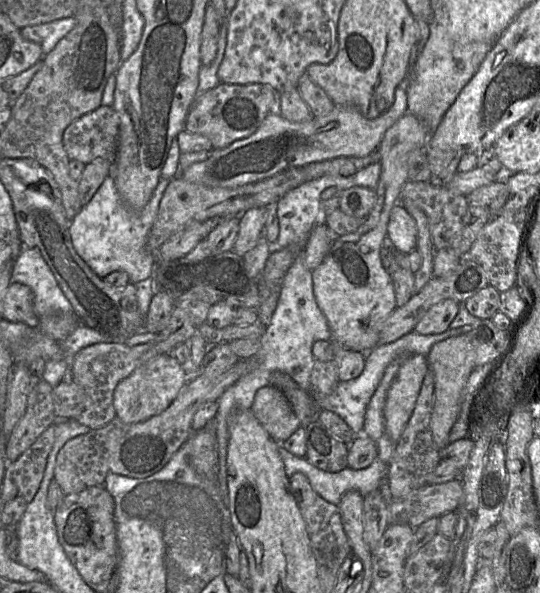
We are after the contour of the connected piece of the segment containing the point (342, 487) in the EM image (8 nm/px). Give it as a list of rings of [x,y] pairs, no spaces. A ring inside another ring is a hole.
[[[278,443],[279,455],[283,461],[285,473],[290,478],[293,474],[300,472],[309,480],[312,488],[327,502],[339,505],[341,497],[349,490],[357,490],[361,495],[366,496],[373,490],[378,490],[380,483],[385,482],[388,473],[388,464],[376,457],[373,462],[364,469],[351,469],[346,467],[339,472],[326,472],[312,464],[305,457],[298,457]]]

